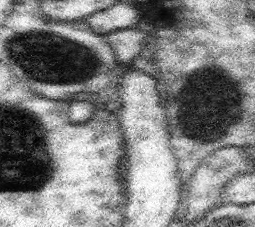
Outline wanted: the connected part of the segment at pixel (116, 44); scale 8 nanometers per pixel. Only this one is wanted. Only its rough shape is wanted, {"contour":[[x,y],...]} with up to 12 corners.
{"contour":[[137,27],[109,33],[117,63],[129,67],[145,49]]}

